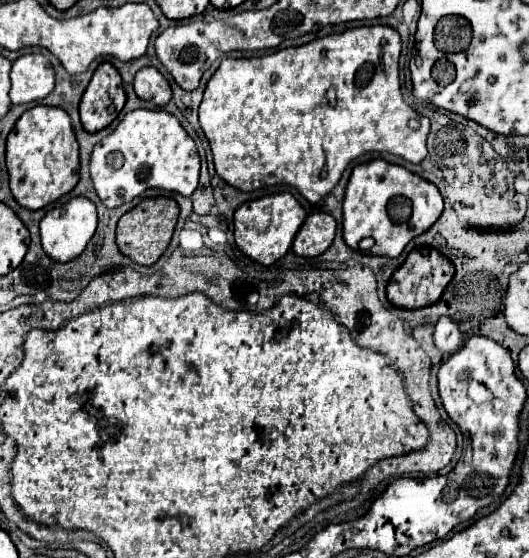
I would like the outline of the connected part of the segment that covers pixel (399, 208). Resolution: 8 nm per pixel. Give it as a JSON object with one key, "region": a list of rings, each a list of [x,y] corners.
{"region":[[[370,160],[352,170],[344,196],[344,240],[350,248],[358,250],[358,242],[366,236],[374,238],[370,254],[398,258],[404,246],[426,232],[442,214],[444,202],[438,188],[408,172],[402,166],[388,164],[386,160]]]}

